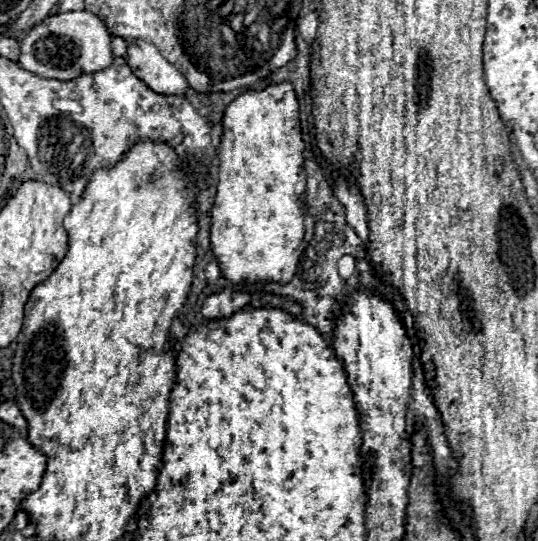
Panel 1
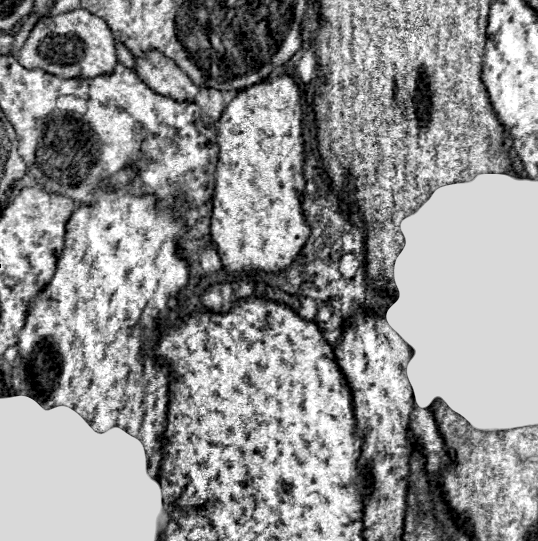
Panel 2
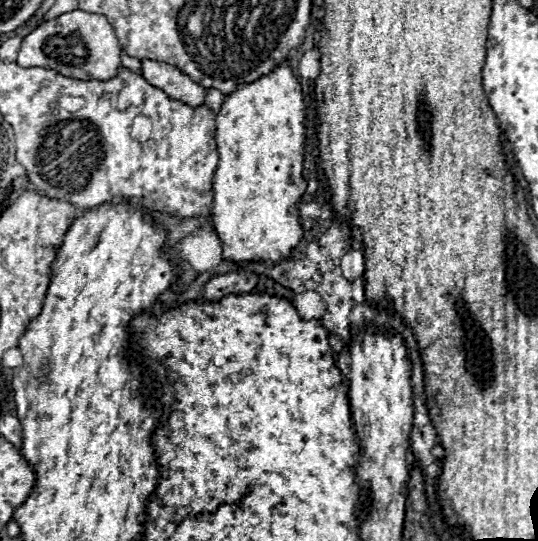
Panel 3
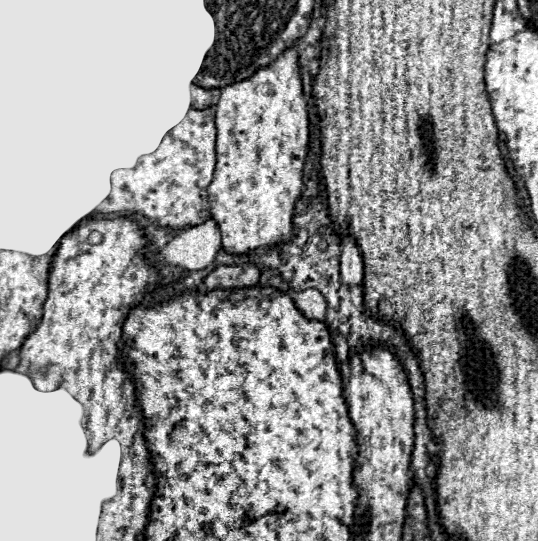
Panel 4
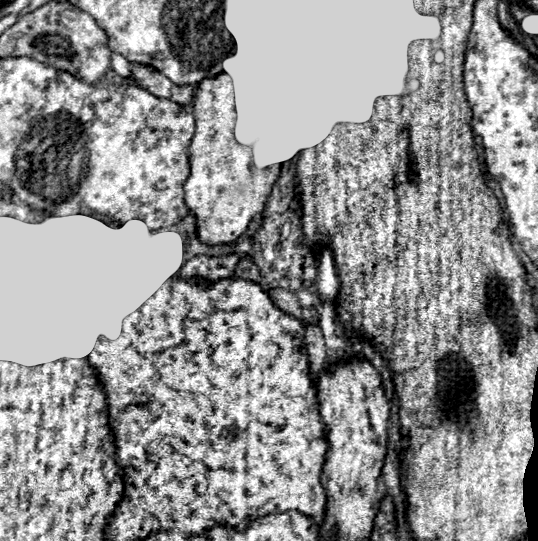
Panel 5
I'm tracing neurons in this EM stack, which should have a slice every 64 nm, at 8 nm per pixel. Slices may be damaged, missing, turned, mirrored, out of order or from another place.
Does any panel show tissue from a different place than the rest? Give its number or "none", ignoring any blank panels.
none

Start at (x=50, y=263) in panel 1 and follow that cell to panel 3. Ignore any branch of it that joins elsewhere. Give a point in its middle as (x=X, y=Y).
(x=15, y=255)

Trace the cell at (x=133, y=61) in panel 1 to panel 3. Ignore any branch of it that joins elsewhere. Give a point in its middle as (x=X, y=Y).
(x=159, y=74)

